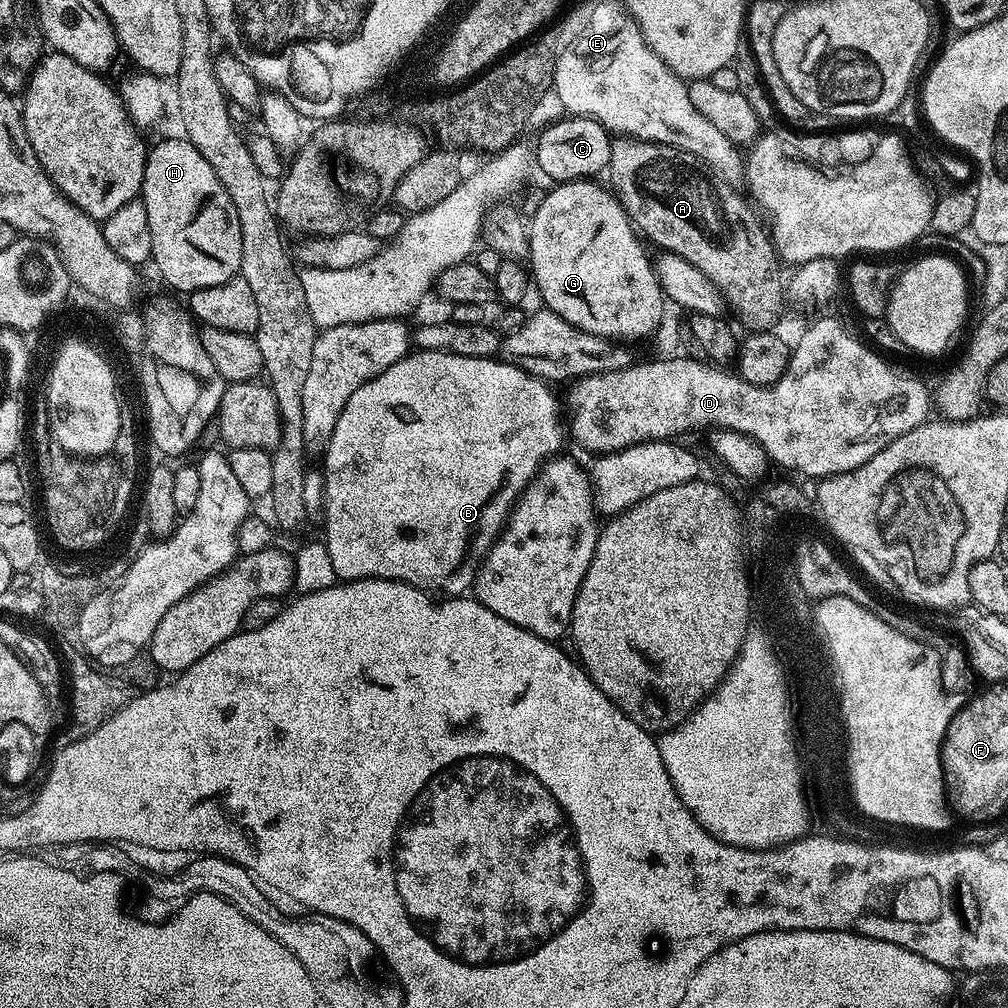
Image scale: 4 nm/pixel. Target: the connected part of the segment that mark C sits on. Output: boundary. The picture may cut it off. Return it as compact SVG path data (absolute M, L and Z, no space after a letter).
M569 115L567 118L549 124L539 133L540 141L536 144L534 164L541 168L552 182L567 182L570 180L586 180L607 169L610 162L610 150L613 137L607 128L603 128L597 120L588 116Z

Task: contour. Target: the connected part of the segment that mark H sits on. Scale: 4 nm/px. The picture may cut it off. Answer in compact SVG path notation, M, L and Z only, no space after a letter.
M187 138L179 139L160 140L147 149L139 199L144 201L146 214L150 214L151 263L160 271L159 279L191 294L218 286L239 273L242 226L230 194L218 182L218 174L210 170L210 162Z

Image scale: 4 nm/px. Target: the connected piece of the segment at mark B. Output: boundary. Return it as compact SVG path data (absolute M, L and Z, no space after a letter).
M427 350L409 351L408 355L394 362L394 366L382 370L378 378L370 378L370 382L358 386L338 416L334 434L322 452L325 480L322 540L328 546L337 581L400 580L404 584L423 588L429 594L444 592L440 594L448 598L463 597L467 593L464 591L467 588L469 591L475 585L476 573L480 571L484 557L492 549L496 537L503 532L504 525L512 515L512 508L524 493L524 487L534 479L545 461L561 451L562 416L556 413L556 396L548 388L551 387L537 376L500 358L470 358L453 352Z

